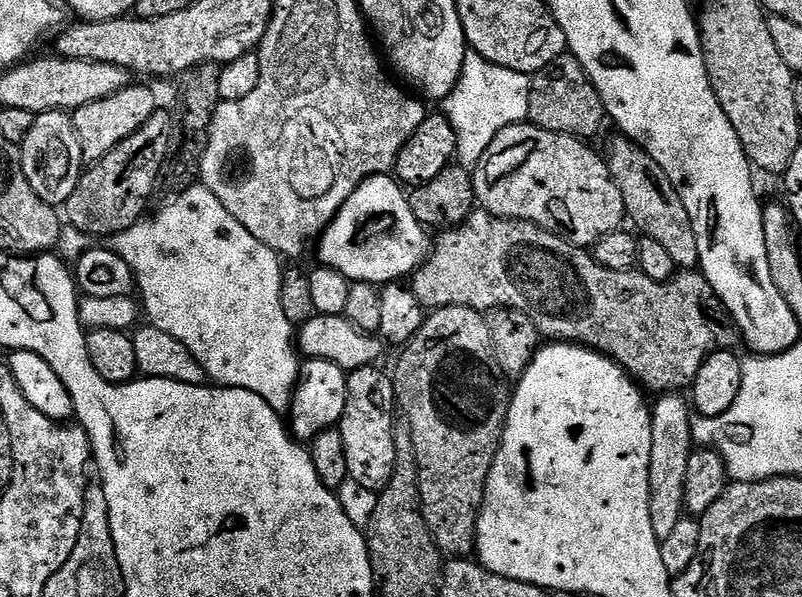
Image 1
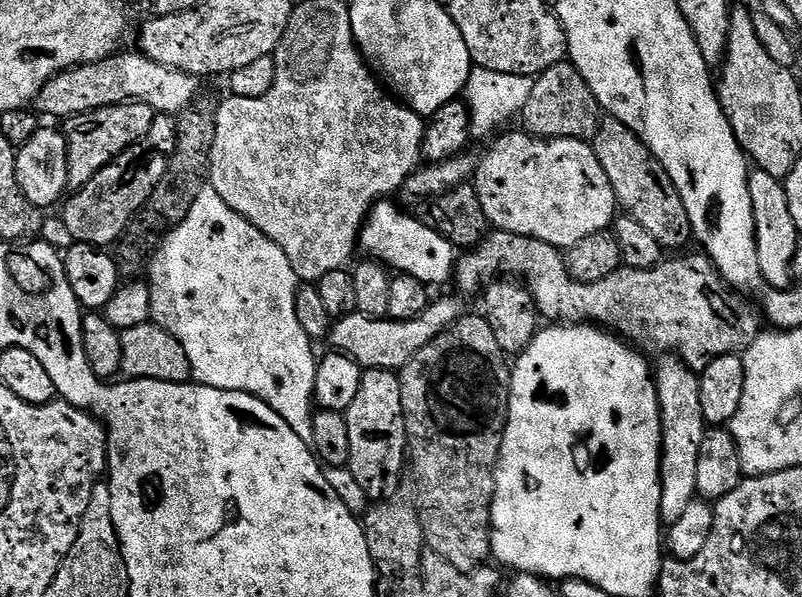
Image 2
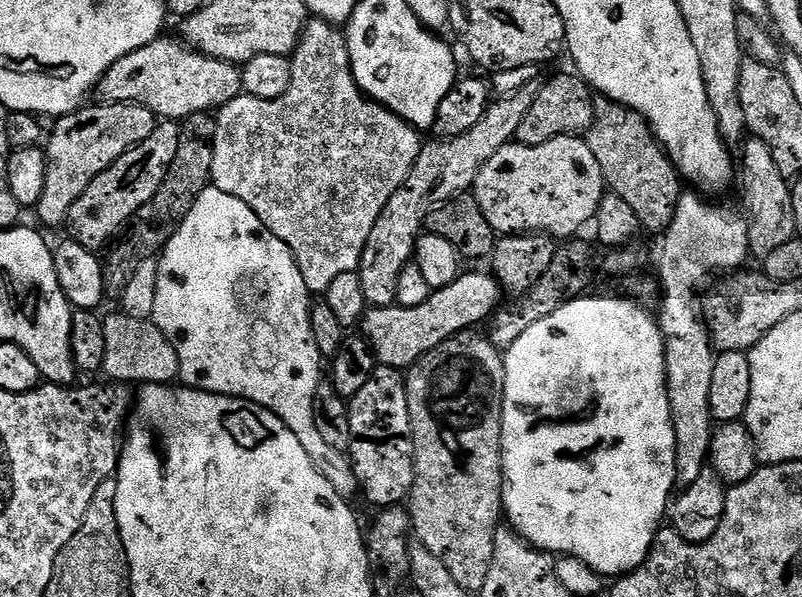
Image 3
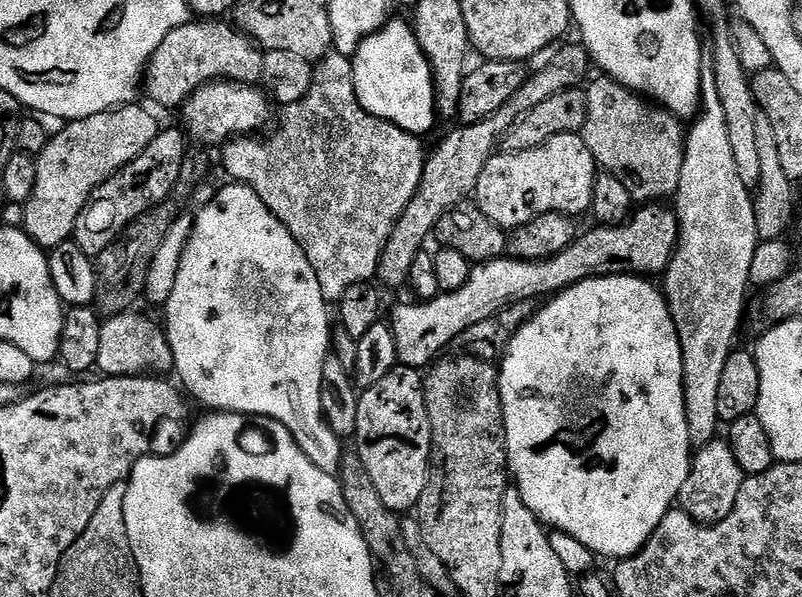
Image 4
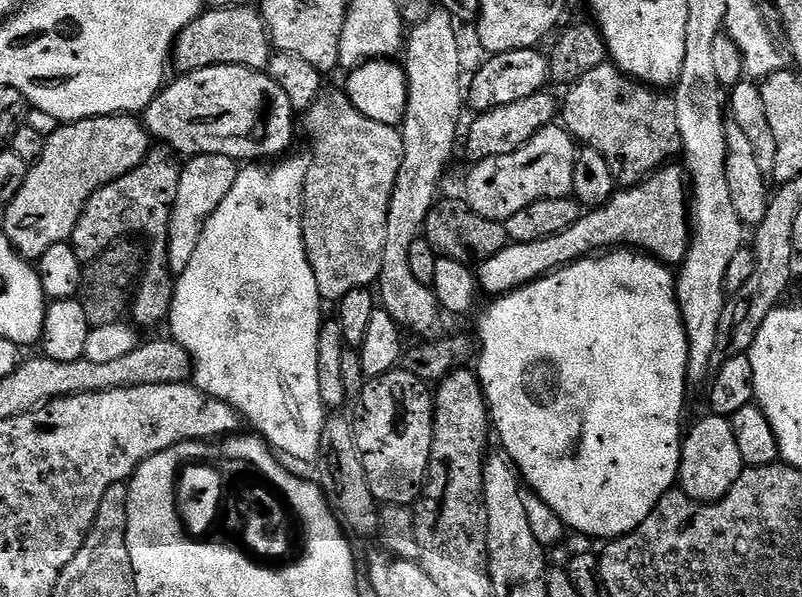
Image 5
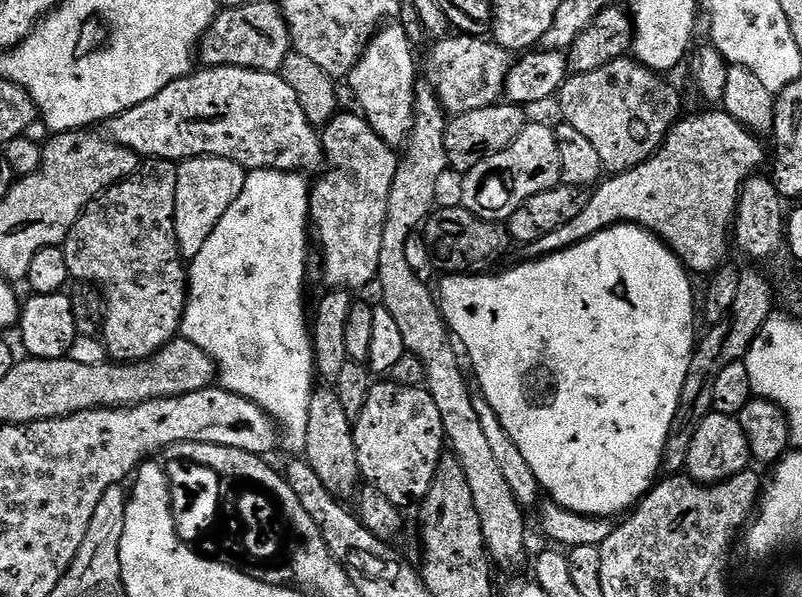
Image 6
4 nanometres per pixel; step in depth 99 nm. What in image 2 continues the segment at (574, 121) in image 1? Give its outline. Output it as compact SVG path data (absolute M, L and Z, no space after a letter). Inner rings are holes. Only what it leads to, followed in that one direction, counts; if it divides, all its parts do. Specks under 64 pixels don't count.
M561 62L550 66L534 79L534 90L526 98L522 113L523 131L542 140L582 140L591 141L596 135L602 119L602 109L594 98L586 78L571 62Z

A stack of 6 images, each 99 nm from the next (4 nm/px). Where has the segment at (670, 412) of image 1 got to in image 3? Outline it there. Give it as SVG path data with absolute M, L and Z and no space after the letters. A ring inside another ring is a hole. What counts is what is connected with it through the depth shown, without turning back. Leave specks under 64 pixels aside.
M685 191L681 195L668 231L663 233L658 275L662 296L664 292L658 323L664 334L664 365L676 435L676 483L681 489L696 482L706 470L714 427L710 410L710 378L714 375L717 353L702 315L700 287L715 272L728 274L743 269L744 259L750 256L747 219L739 211L715 208L703 200L703 195L692 192Z

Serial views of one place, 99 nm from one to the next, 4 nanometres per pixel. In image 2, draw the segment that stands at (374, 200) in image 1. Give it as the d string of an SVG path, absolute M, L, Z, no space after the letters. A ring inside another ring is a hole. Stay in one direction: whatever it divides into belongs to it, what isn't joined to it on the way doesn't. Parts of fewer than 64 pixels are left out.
M383 198L369 209L368 217L360 231L359 247L362 250L364 248L367 251L365 253L369 257L380 261L393 271L418 278L419 281L426 285L442 284L447 279L449 281L453 277L455 264L458 259L455 245L450 243L448 239L443 238L437 231L431 230L430 227L418 220L415 215L402 212L392 202L389 199Z

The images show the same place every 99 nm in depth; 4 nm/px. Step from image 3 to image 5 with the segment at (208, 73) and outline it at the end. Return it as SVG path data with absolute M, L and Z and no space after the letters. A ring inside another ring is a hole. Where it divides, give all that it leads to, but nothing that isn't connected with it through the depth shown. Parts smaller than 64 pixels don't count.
M249 6L246 8L214 8L201 11L200 17L194 22L190 22L190 26L186 26L186 30L182 30L182 34L176 39L170 57L174 68L177 68L175 71L183 74L219 64L246 66L257 70L267 69L268 62L274 55L274 45L268 35L268 28L264 24L263 15L257 9L255 12L254 8Z

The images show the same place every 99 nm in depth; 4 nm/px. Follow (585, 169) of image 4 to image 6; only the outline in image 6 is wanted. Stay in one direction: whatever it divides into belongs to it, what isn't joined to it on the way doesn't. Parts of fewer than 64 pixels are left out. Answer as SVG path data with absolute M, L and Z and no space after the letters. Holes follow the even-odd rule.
M528 123L511 146L475 164L469 172L463 173L462 180L463 207L483 220L507 222L526 198L534 198L534 194L542 194L542 190L550 190L561 183L560 151L555 131L544 124Z

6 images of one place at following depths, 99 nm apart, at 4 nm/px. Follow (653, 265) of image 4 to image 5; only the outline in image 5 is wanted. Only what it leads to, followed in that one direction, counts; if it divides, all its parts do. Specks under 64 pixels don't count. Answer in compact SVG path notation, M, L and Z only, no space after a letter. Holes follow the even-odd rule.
M672 162L633 188L613 192L606 203L585 211L578 222L574 222L570 230L562 230L562 234L534 240L531 244L508 243L494 258L479 265L478 284L484 287L488 298L507 296L567 264L576 264L609 250L635 250L662 264L679 266L684 263L691 241L690 184L685 169Z

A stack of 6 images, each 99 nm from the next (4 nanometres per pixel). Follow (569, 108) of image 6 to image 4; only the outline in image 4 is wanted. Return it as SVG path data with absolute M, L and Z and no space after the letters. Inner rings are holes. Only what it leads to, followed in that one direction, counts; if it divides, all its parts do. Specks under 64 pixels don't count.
M599 79L587 85L588 93L582 99L582 127L578 132L593 160L605 173L622 182L624 192L640 200L636 202L660 202L663 196L671 197L684 161L682 134L667 128L671 117L647 99L615 81Z

